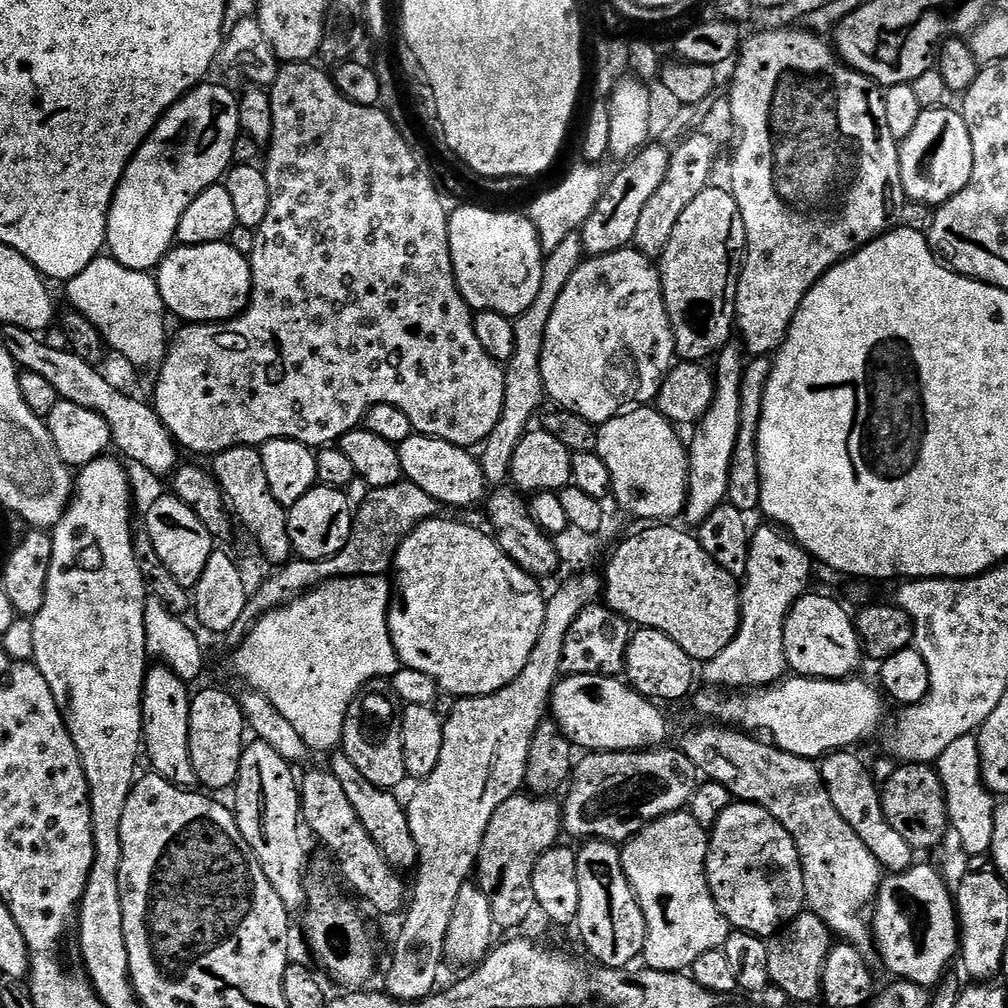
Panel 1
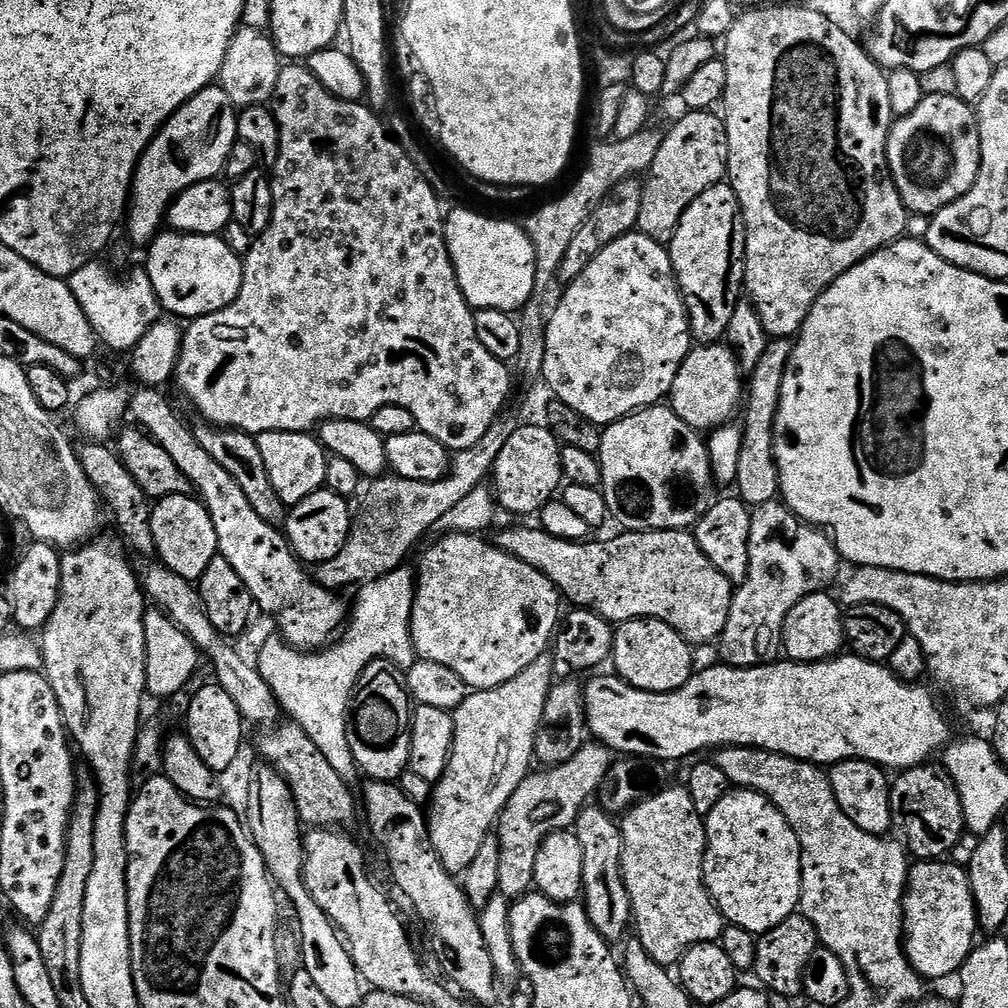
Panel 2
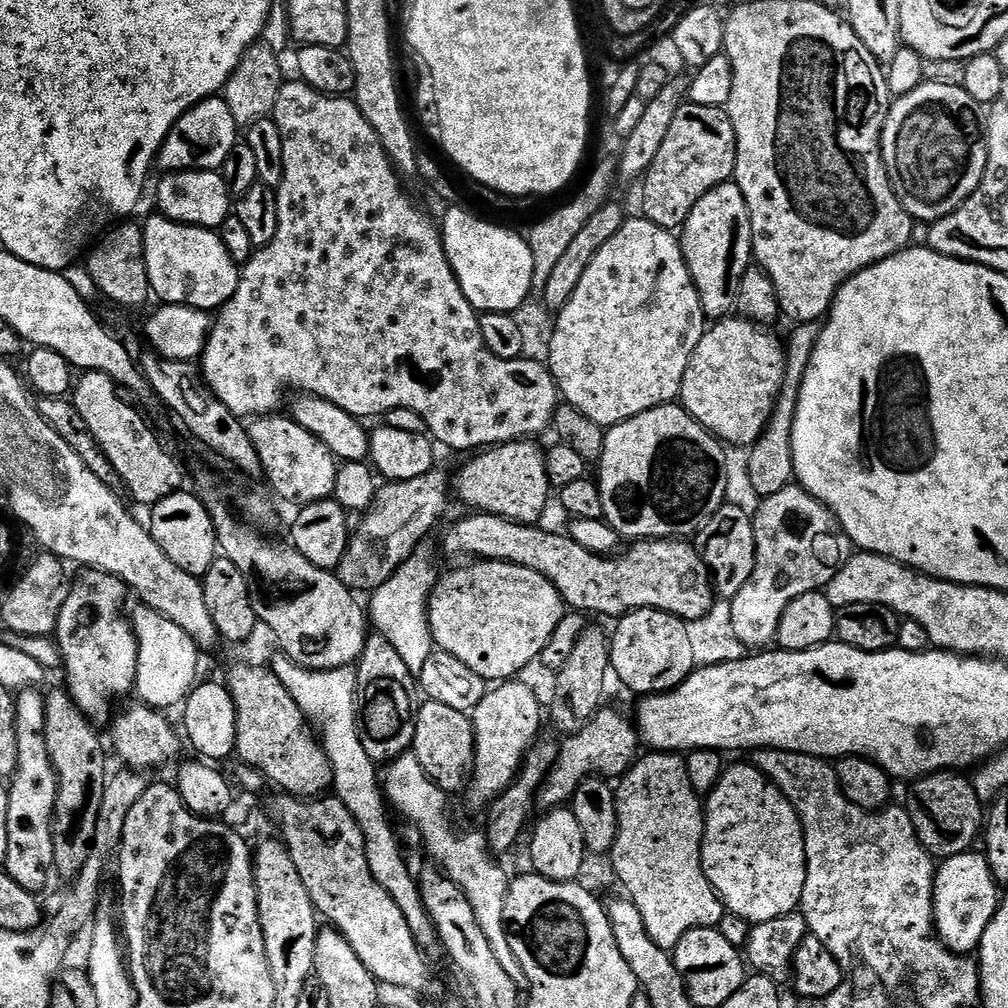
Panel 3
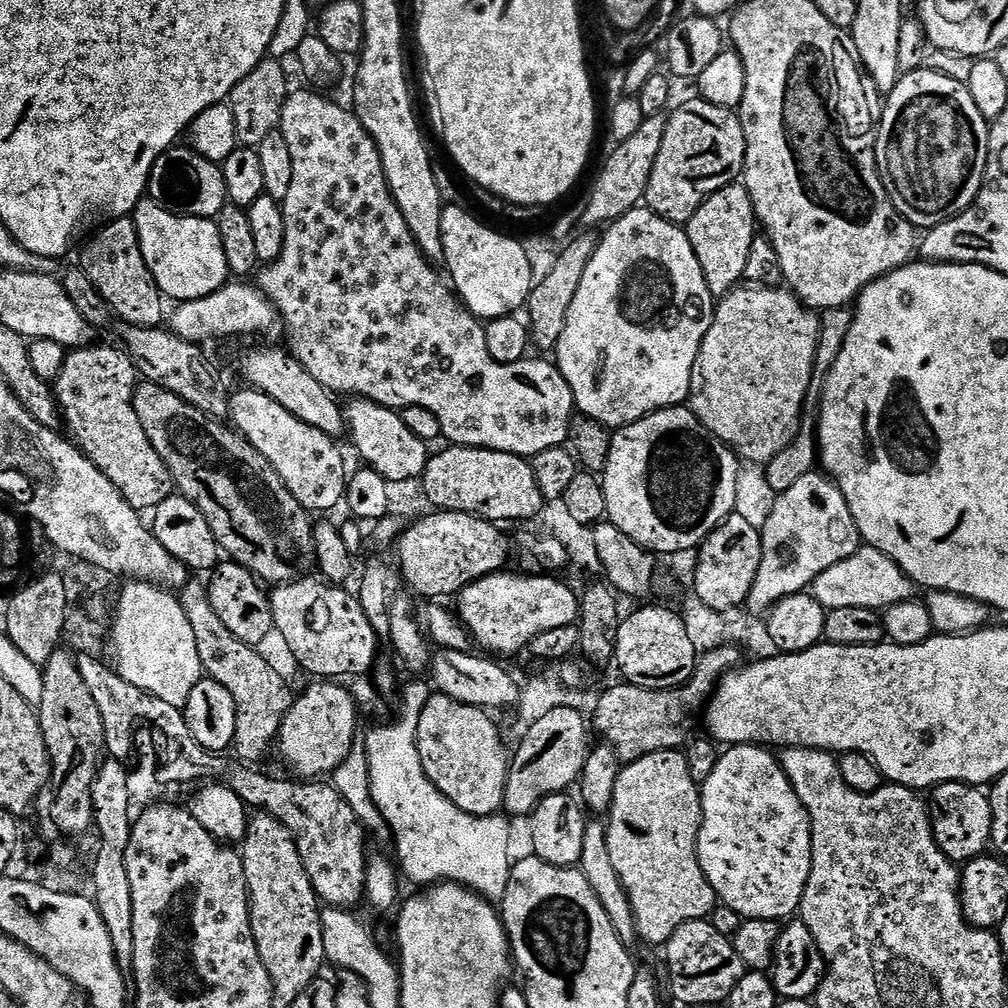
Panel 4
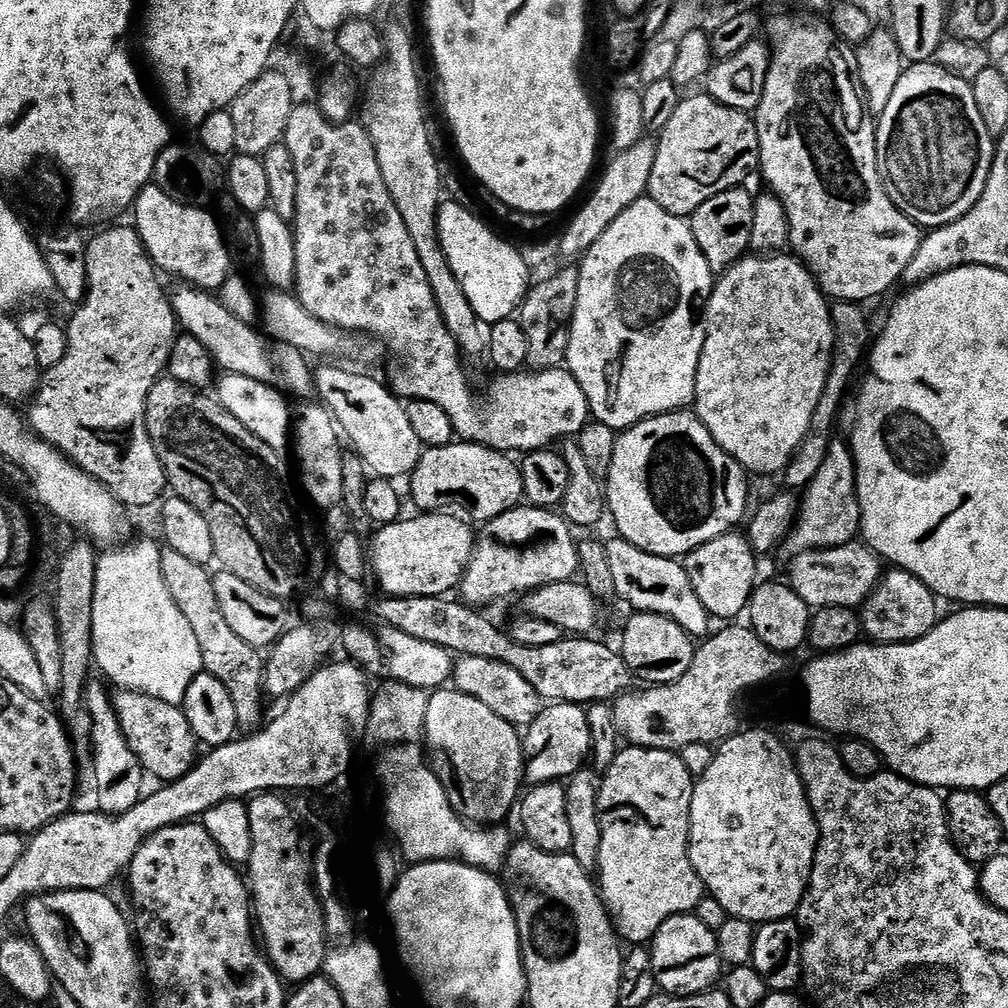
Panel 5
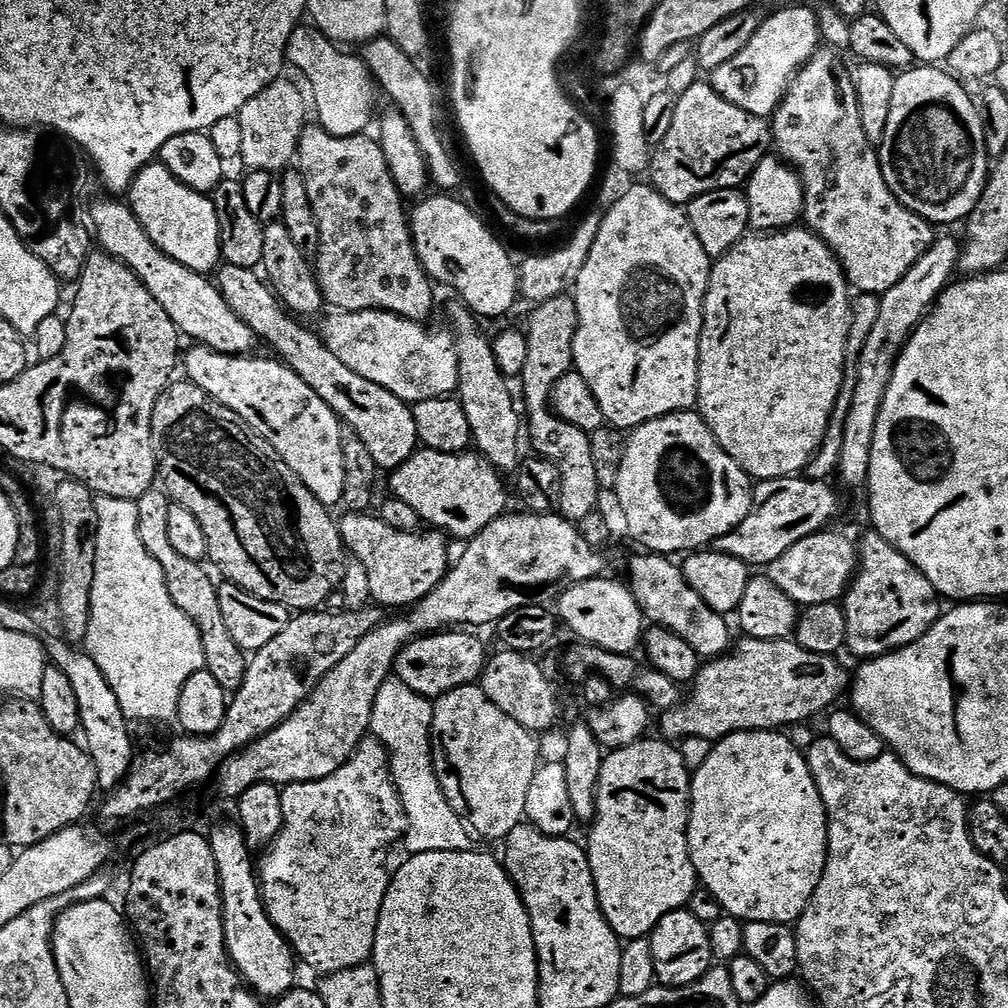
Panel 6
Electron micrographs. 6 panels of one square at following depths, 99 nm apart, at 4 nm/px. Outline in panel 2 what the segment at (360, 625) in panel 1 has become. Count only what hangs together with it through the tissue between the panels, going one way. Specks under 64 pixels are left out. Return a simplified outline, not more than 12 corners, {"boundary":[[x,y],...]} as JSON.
{"boundary":[[416,577],[360,585],[331,646],[275,638],[259,665],[281,713],[349,782],[362,670],[418,659]]}

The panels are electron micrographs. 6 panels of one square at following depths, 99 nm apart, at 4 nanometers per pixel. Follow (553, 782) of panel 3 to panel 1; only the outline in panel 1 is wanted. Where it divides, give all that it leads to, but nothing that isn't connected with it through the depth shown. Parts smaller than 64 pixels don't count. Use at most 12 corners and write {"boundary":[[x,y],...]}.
{"boundary":[[506,798],[482,838],[475,879],[497,929],[537,911],[534,866],[557,847],[562,808]]}

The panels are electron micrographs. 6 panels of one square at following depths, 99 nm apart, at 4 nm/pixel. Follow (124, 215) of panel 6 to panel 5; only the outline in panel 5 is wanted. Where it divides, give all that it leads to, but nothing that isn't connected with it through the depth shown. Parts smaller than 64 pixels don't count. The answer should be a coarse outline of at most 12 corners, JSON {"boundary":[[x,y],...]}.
{"boundary":[[180,286],[177,325],[217,369],[316,396],[309,357],[239,321],[211,291]]}

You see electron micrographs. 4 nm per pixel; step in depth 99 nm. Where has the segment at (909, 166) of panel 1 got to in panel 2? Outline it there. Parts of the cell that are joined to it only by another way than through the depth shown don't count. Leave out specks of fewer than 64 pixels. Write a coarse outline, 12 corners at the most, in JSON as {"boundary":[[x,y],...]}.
{"boundary":[[925,96],[888,136],[888,168],[924,218],[974,186],[980,131],[959,96]]}

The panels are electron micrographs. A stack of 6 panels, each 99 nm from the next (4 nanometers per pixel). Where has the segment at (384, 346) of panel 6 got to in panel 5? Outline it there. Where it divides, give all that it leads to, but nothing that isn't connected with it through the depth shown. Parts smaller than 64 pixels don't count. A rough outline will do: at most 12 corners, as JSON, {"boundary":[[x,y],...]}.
{"boundary":[[229,275],[219,291],[239,321],[308,356],[376,361],[383,347],[314,318],[295,295],[258,302]]}

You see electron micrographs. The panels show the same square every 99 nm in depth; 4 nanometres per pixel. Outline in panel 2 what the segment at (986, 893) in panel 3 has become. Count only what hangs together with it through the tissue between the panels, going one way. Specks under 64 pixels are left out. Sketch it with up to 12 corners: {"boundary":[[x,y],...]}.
{"boundary":[[913,863],[904,953],[929,981],[955,977],[978,940],[970,878]]}

